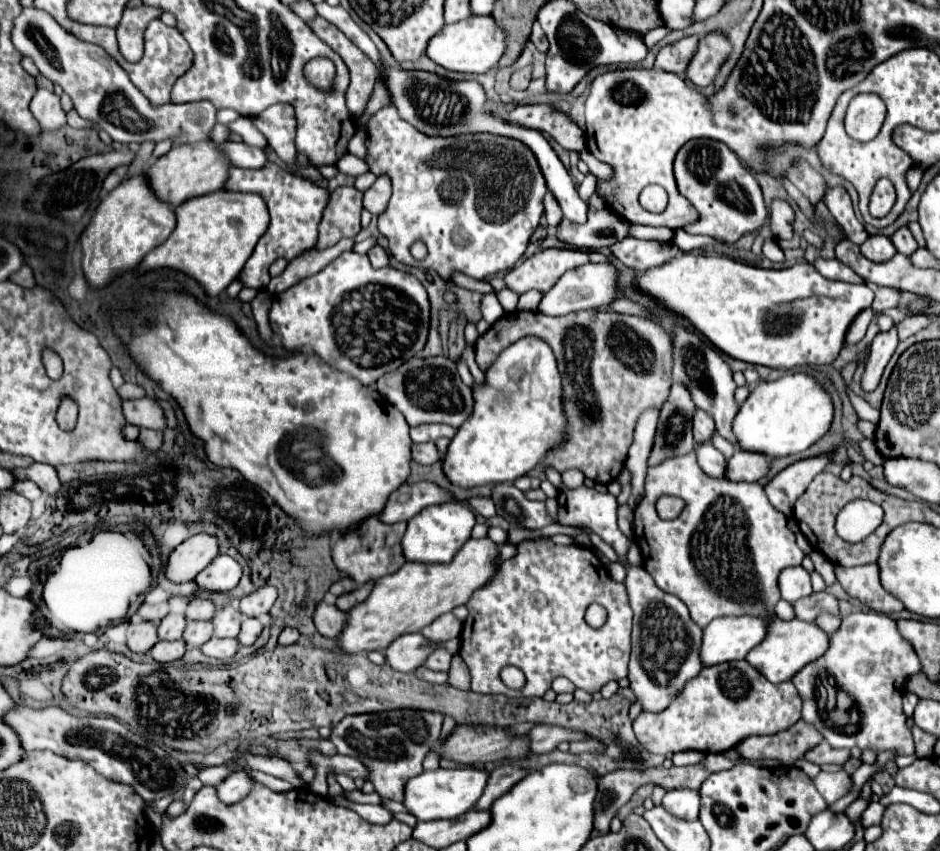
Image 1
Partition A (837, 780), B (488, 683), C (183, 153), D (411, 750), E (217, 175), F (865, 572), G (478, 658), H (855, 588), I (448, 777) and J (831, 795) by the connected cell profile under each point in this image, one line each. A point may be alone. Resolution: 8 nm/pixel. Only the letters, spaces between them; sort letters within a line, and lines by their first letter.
A J
B G
C E
D
F H
I

